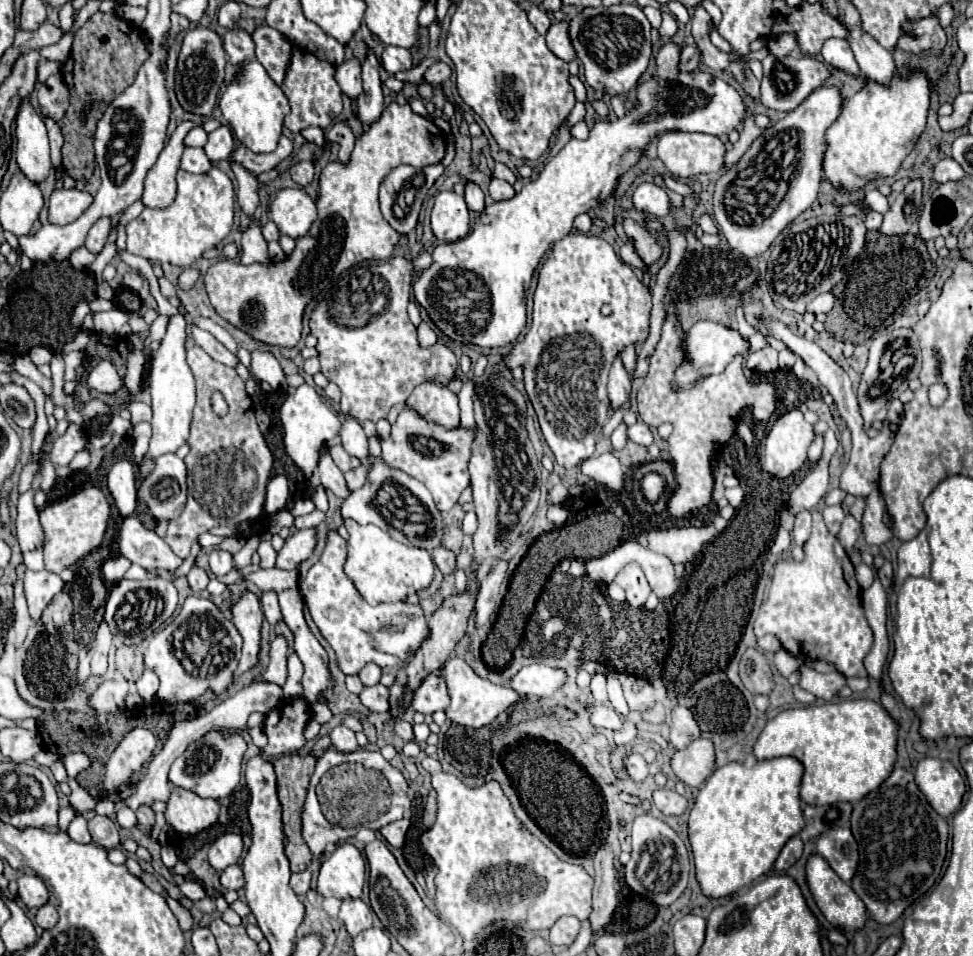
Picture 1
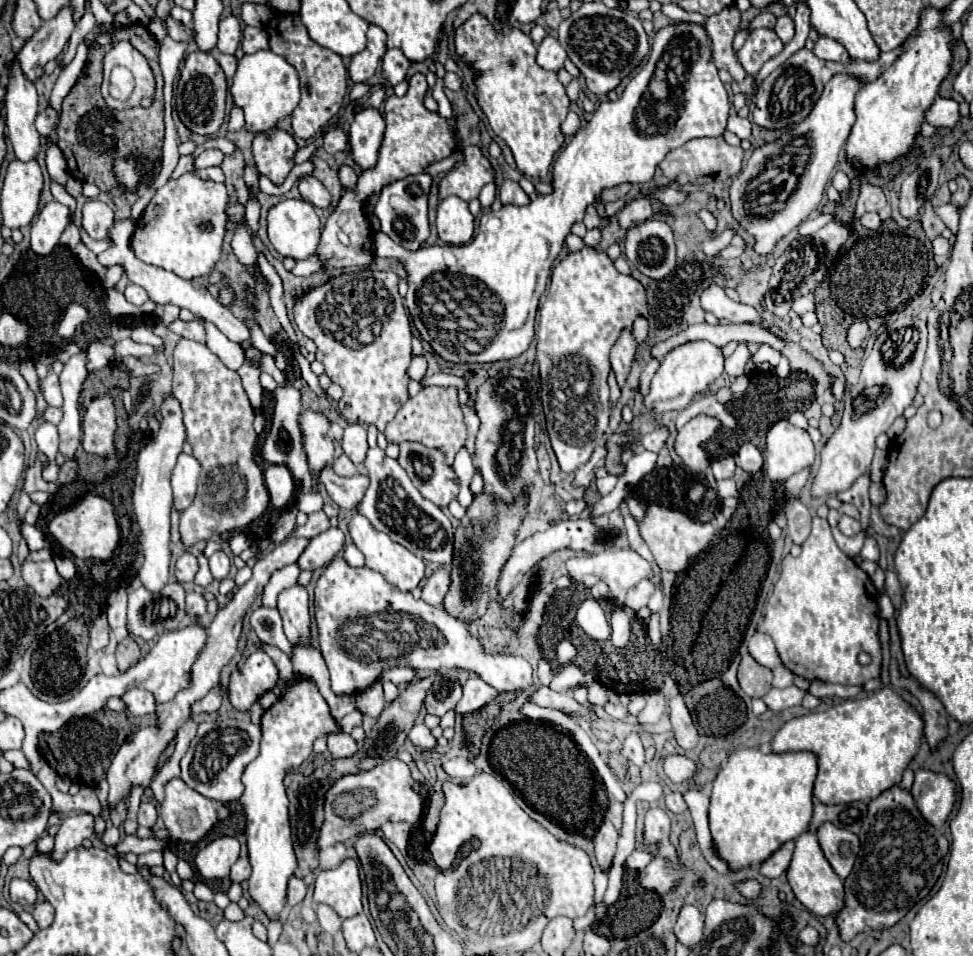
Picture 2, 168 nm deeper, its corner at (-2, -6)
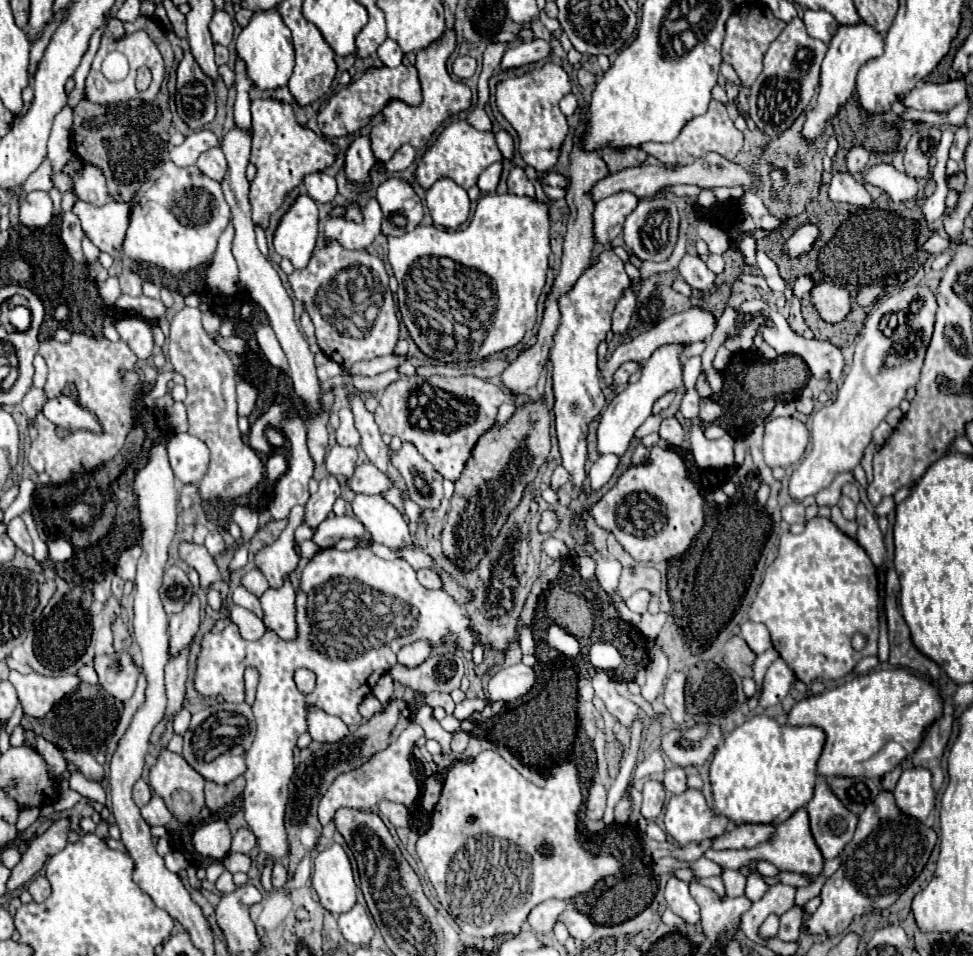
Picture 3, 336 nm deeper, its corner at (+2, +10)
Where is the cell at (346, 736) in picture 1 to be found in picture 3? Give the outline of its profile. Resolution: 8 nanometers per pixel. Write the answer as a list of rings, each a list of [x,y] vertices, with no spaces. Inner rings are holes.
[[[312,708],[308,712],[308,732],[310,732],[312,740],[322,742],[322,744],[324,742],[338,742],[350,734],[348,726],[340,718],[330,716],[330,714],[316,710],[316,708]]]

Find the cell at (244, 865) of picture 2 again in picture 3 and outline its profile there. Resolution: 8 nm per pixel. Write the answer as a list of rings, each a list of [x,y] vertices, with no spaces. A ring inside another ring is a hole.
[[[240,828],[232,838],[232,852],[252,854],[254,848],[256,848],[256,838],[252,836],[252,832],[248,828]]]

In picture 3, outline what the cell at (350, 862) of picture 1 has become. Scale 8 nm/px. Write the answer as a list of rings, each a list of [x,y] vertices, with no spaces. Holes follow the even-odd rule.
[[[332,844],[316,856],[312,888],[318,892],[322,906],[332,914],[348,912],[356,904],[352,864],[340,844]]]

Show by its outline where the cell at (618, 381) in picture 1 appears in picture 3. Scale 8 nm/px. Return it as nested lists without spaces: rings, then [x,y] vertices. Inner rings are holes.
[[[628,288],[628,292],[624,292],[624,296],[618,300],[614,316],[612,316],[612,332],[614,334],[626,332],[626,328],[630,324],[630,318],[632,318],[632,312],[634,312],[634,304],[636,304],[636,296]]]

